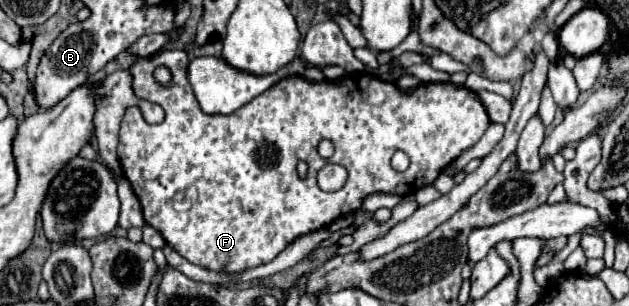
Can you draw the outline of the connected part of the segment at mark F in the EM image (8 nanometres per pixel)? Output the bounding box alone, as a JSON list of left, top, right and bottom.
[118,49,490,273]

